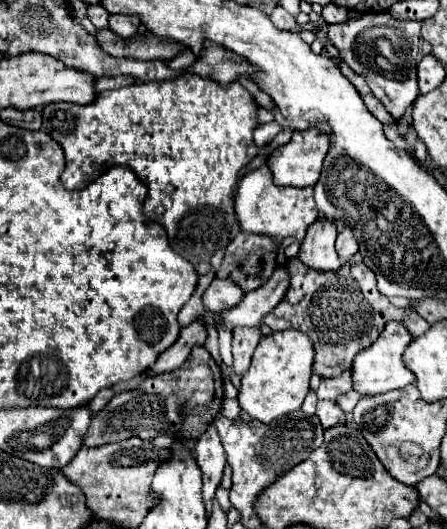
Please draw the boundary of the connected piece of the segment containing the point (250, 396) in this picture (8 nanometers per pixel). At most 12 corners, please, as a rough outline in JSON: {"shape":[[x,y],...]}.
{"shape":[[287,329],[261,337],[237,397],[253,419],[297,411],[313,343]]}

